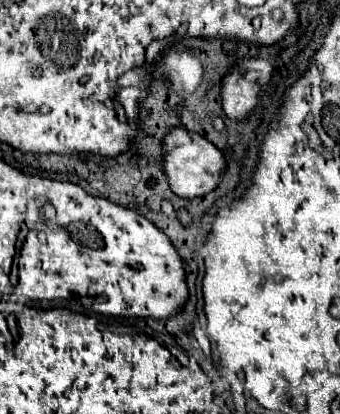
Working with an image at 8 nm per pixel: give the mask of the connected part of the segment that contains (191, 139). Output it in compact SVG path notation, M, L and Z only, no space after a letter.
M175 126L161 140L161 148L163 148L163 166L161 168L169 180L169 188L177 196L195 198L195 196L203 196L219 186L221 172L225 168L223 154L219 148L215 148L209 140L205 140L197 132L191 132L183 126Z

